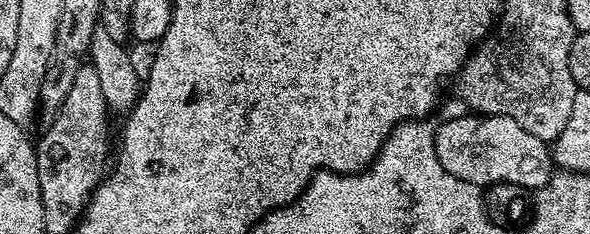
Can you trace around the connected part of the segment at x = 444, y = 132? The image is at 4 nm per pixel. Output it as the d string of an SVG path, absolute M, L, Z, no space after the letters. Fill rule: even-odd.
M465 114L447 123L439 122L434 132L434 152L454 180L459 184L475 183L478 189L492 183L511 183L531 189L546 186L552 174L552 151L547 140L532 137L532 133L520 129L512 117Z

